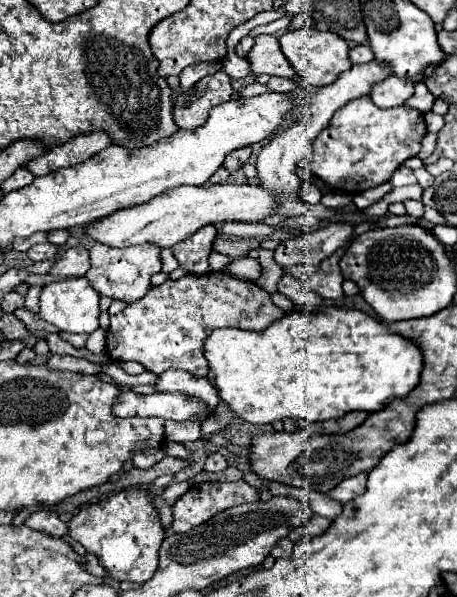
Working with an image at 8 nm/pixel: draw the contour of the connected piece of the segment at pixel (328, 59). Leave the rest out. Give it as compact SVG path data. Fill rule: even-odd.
M299 28L295 32L287 32L279 38L281 50L293 66L295 74L301 76L301 82L325 86L325 74L341 74L351 68L349 60L349 44L333 32L317 32L313 28Z

